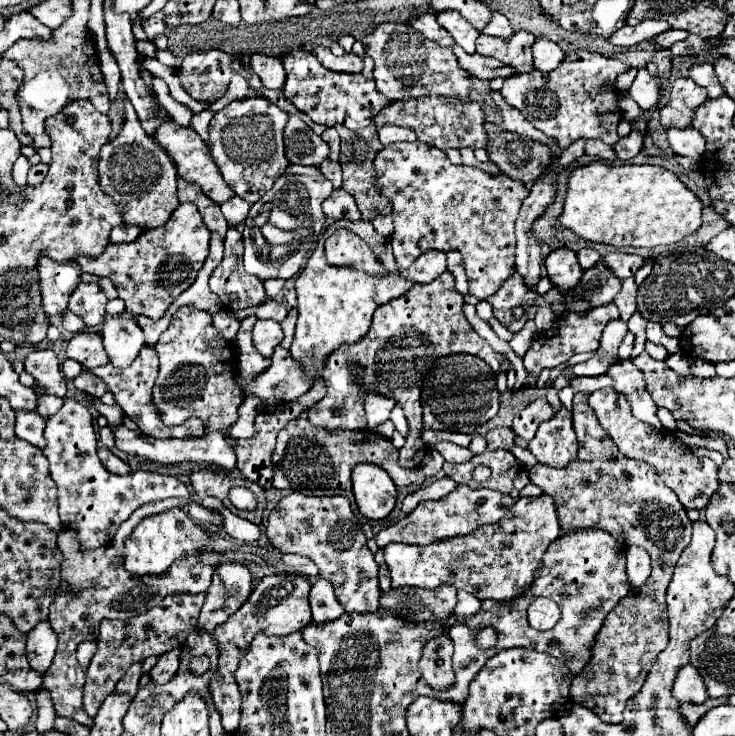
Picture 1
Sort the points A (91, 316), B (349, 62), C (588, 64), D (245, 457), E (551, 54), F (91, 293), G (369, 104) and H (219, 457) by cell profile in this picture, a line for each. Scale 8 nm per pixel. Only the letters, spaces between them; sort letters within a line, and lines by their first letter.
A F
B
C
D
E
G
H

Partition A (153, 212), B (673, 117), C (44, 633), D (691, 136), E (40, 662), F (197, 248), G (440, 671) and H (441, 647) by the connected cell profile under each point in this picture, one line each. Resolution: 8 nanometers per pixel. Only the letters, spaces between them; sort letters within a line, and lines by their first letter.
A
B
C E
D
F
G H

